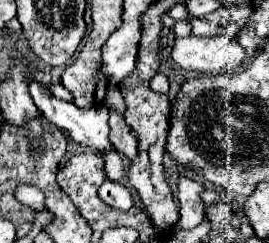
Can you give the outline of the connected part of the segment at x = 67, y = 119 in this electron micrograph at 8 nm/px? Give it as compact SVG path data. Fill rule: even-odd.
M31 82L29 90L31 90L31 96L33 96L35 106L43 112L43 116L45 116L47 120L51 120L55 126L67 130L69 136L71 136L75 142L85 144L85 146L89 146L89 148L95 148L95 150L99 150L99 152L115 150L115 146L113 146L111 140L109 140L109 128L107 128L107 124L109 124L109 110L107 110L105 106L81 110L81 108L77 108L77 106L71 104L71 102L63 102L63 100L55 98L55 96L47 90L47 86L41 84L41 82Z

